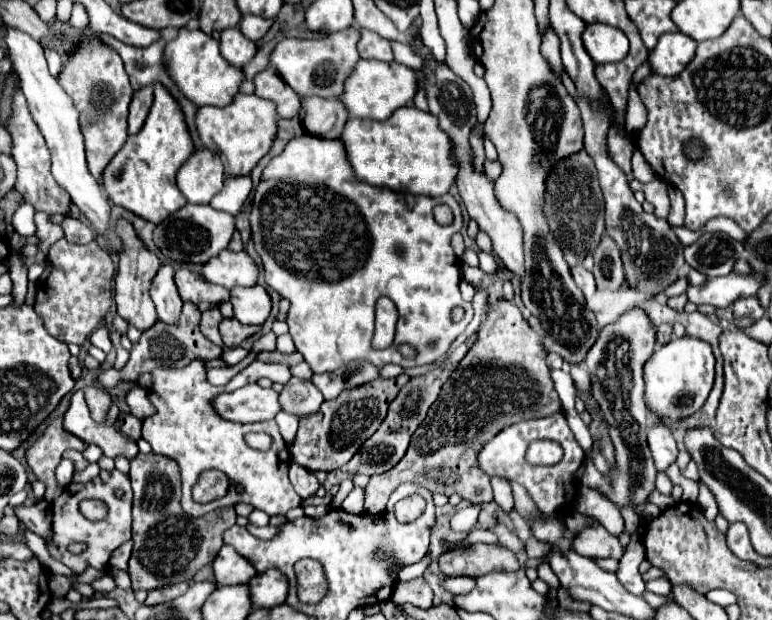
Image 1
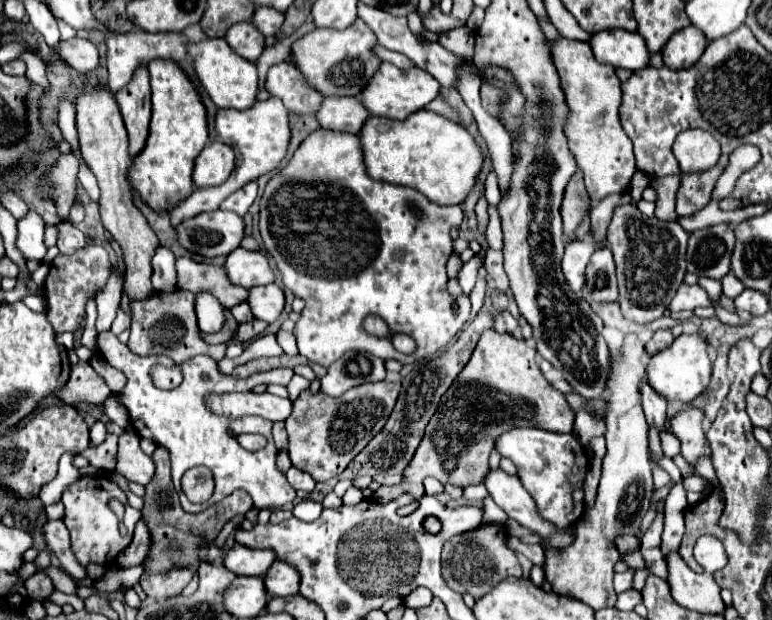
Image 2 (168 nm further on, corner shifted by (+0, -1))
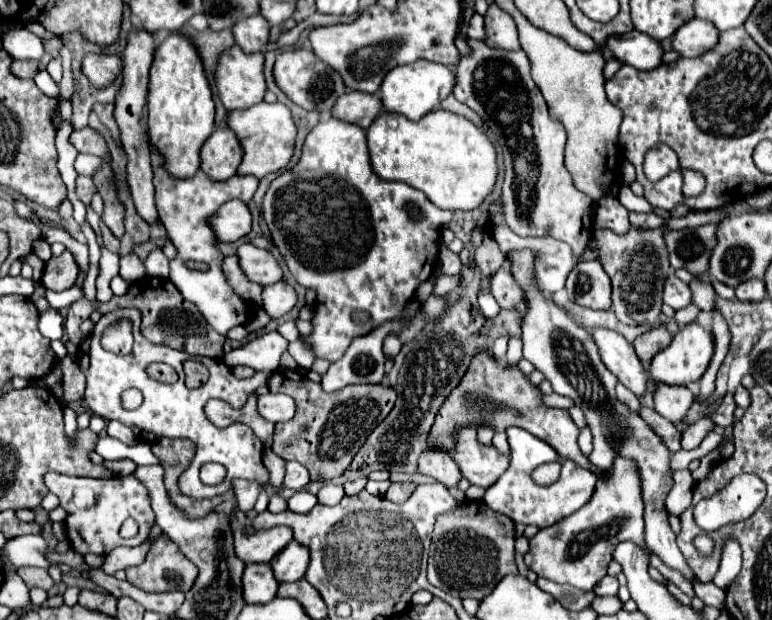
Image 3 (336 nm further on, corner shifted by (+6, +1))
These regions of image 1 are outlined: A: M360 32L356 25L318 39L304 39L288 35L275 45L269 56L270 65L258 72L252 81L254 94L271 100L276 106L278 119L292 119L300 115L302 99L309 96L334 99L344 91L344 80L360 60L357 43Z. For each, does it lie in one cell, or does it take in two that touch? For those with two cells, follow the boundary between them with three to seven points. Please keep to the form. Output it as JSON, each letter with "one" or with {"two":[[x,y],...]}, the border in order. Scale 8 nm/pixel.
{"A":{"two":[[269,65],[285,82],[301,99]]}}

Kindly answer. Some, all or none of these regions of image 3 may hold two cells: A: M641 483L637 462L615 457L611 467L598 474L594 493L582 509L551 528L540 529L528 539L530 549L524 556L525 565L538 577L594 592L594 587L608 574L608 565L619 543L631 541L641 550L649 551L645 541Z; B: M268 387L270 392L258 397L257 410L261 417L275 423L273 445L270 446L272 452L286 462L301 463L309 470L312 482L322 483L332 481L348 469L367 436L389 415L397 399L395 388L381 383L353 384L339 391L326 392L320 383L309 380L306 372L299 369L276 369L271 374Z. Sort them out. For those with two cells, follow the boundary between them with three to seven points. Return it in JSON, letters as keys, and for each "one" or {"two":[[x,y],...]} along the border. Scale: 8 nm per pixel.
{"A":"one","B":{"two":[[270,392],[283,392],[289,395],[295,404],[295,412],[290,419],[275,424]]}}

